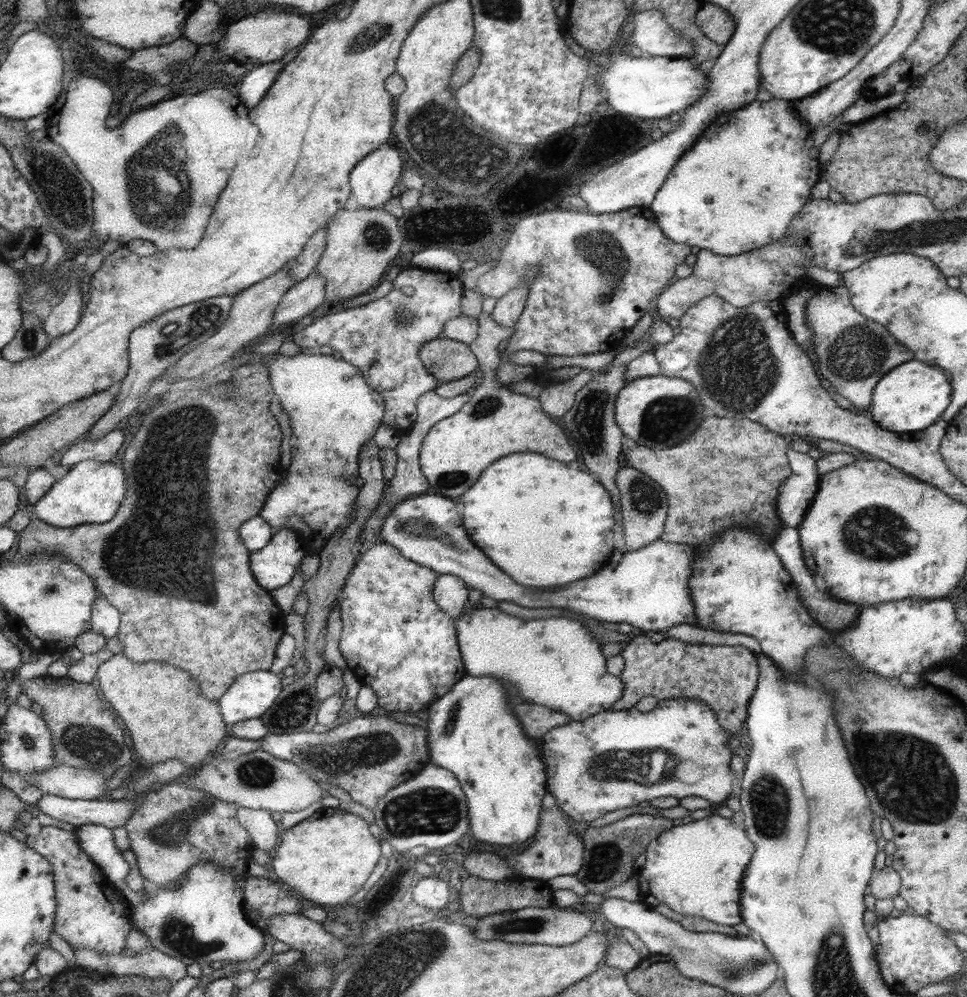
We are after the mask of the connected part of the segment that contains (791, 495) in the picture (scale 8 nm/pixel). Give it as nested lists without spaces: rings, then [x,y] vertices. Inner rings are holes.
[[[790,448],[788,457],[793,474],[785,480],[784,486],[780,488],[782,496],[778,496],[778,512],[782,521],[781,528],[799,528],[804,520],[804,516],[806,516],[806,512],[808,512],[808,506],[813,504],[814,497],[818,492],[821,476],[816,471],[816,460],[812,459],[808,453],[799,453]]]

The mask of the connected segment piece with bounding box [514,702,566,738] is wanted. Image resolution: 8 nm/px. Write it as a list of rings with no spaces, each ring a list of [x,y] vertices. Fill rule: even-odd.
[[[524,702],[515,706],[514,712],[517,713],[521,720],[525,732],[534,738],[540,738],[549,730],[566,724],[566,716],[564,714],[558,714],[558,712],[546,714],[546,708],[540,704],[526,704]]]

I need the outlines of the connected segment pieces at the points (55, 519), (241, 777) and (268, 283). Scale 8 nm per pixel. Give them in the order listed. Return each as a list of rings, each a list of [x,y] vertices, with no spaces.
[[[86,460],[70,469],[54,488],[35,504],[35,512],[46,522],[60,528],[80,527],[83,524],[112,522],[128,496],[128,477],[124,466],[116,461]]]
[[[263,749],[238,756],[228,761],[215,757],[210,764],[203,766],[195,776],[188,780],[188,785],[206,791],[218,799],[236,803],[240,807],[271,812],[298,812],[318,802],[322,796],[319,782],[299,765],[290,761],[279,760]]]
[[[287,263],[278,273],[234,295],[229,317],[218,329],[218,332],[194,348],[192,352],[182,356],[176,365],[166,369],[160,375],[159,380],[164,380],[166,384],[171,385],[180,380],[198,379],[200,374],[228,362],[232,358],[232,354],[238,352],[246,342],[250,342],[256,336],[264,335],[273,326],[274,315],[277,314],[278,306],[281,306],[286,291],[295,283],[289,276],[289,266],[290,264]]]

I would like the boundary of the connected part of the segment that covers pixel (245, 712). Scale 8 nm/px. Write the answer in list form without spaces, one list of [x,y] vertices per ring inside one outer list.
[[[269,671],[248,672],[217,702],[226,724],[232,726],[248,719],[260,719],[280,698],[280,692],[283,692],[280,675]]]

